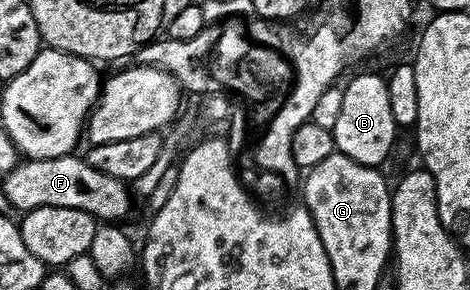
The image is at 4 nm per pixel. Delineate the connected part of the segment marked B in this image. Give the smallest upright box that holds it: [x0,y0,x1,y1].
[332,73,398,166]

